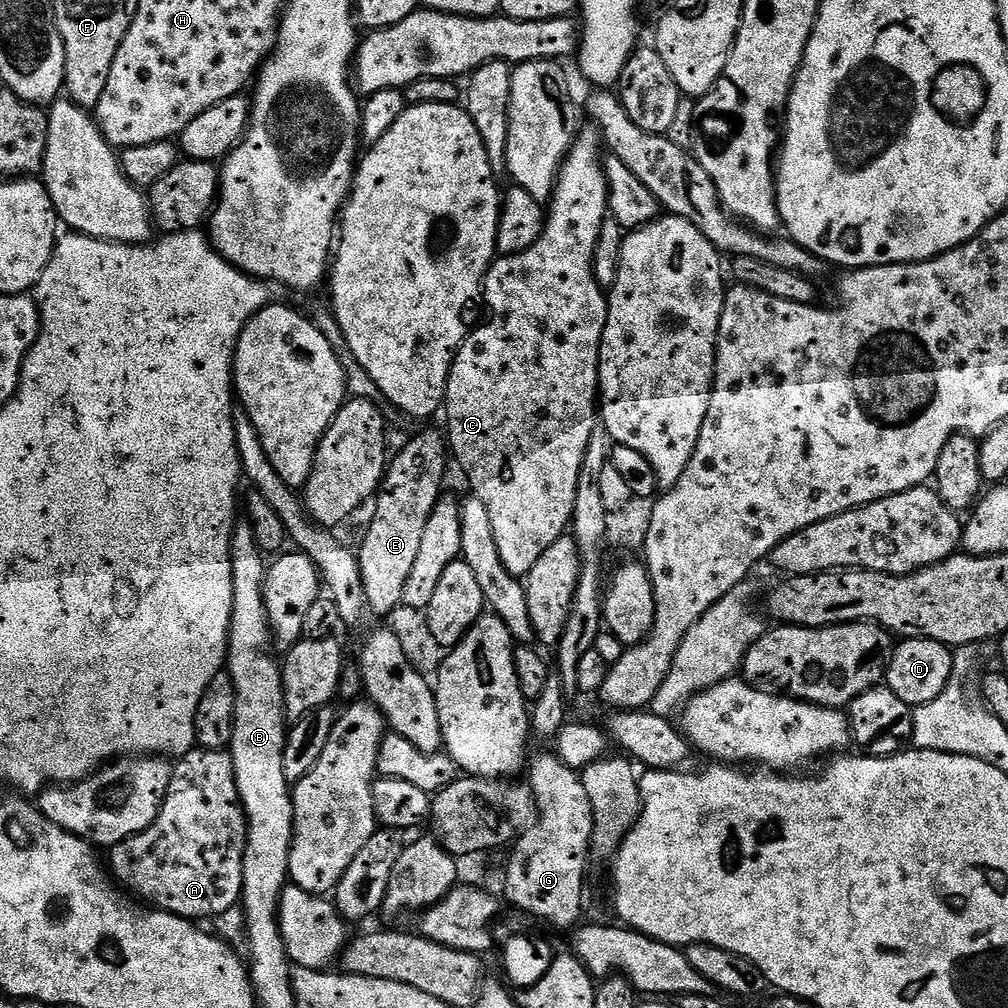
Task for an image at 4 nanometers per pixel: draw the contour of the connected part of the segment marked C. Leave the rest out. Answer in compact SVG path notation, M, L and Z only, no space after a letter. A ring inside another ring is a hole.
M588 126L588 129L586 129L586 130L585 130L585 132L584 132L584 129L583 129L583 131L581 131L581 132L580 132L580 133L579 133L579 135L577 135L577 137L576 137L576 142L575 142L575 144L573 144L573 146L572 146L572 148L571 148L571 150L570 150L570 151L569 151L569 152L568 152L568 157L566 157L566 158L565 158L565 160L564 160L564 164L563 164L563 165L562 165L562 166L561 166L561 167L560 167L560 174L559 174L559 176L557 176L557 177L556 177L556 188L555 188L555 189L554 189L554 190L553 190L553 192L552 192L552 199L551 199L551 201L550 201L550 203L549 203L549 204L548 204L548 205L547 205L547 208L546 208L546 219L545 219L545 222L544 222L544 229L543 229L543 230L542 230L542 234L541 234L541 235L540 235L540 237L539 237L539 238L538 238L538 242L534 242L534 246L530 246L530 250L522 250L522 251L521 251L521 252L519 252L519 253L518 253L518 254L514 254L514 255L513 255L513 256L500 256L500 257L499 257L499 258L497 258L497 259L495 259L495 260L493 260L493 261L492 261L492 266L491 266L491 268L489 268L489 270L488 270L488 273L487 273L487 274L486 274L486 275L484 275L484 294L483 294L483 297L482 297L482 300L483 300L483 303L484 303L484 304L485 304L485 305L486 305L486 308L489 308L489 310L490 310L490 311L492 311L492 321L490 321L490 322L489 322L489 324L488 324L488 328L480 328L480 327L481 327L481 326L476 326L476 327L473 327L473 329L472 329L472 331L471 331L471 332L469 332L469 334L468 334L468 336L467 336L467 338L466 338L466 339L465 339L465 340L464 340L464 344L463 344L463 345L462 345L462 347L461 347L461 348L460 348L460 349L459 349L459 350L458 350L458 354L457 354L457 355L456 355L456 357L455 357L455 358L454 358L454 362L453 362L453 363L452 363L452 373L450 373L450 374L449 374L449 376L448 376L448 389L447 389L447 390L446 390L446 394L445 394L445 395L444 395L444 406L443 406L443 411L444 411L444 412L445 412L445 413L447 413L447 412L448 412L448 428L447 428L447 427L446 427L446 440L447 440L447 443L448 443L448 444L449 444L449 445L450 445L450 452L451 452L451 455L452 455L452 456L453 456L453 457L454 457L454 460L455 460L455 456L454 456L454 455L456 455L456 460L457 460L457 462L458 462L458 463L460 463L460 468L461 468L461 470L462 470L462 471L464 471L464 472L465 472L465 474L466 474L466 475L468 475L468 484L469 484L469 486L470 486L470 487L472 487L472 489L470 489L470 492L471 492L471 495L473 495L473 496L476 496L476 497L477 497L477 498L479 498L479 499L480 499L480 500L481 500L481 501L482 501L482 503L483 503L483 504L484 504L484 505L485 505L485 506L486 506L486 511L488 511L488 512L489 512L489 514L490 514L490 526L494 526L494 542L498 542L498 554L502 554L502 564L503 564L503 565L504 565L504 566L506 566L506 570L510 570L510 574L511 574L511 575L512 575L512 576L515 576L515 577L517 577L517 578L524 578L524 577L527 577L527 574L528 574L528 572L529 572L529 571L530 571L530 569L531 569L531 568L532 568L532 567L533 567L533 566L534 566L534 562L538 562L538 558L542 558L542 554L546 554L546 550L550 550L550 546L554 546L554 542L558 542L558 538L559 538L559 537L560 537L560 536L563 536L563 535L565 535L565 533L567 533L567 532L568 532L568 531L569 531L569 528L570 528L570 525L571 525L571 522L572 522L572 515L573 515L573 514L574 514L574 498L575 498L575 497L576 497L576 495L577 495L577 494L578 494L578 474L582 474L582 458L583 458L583 457L584 457L584 455L585 455L585 454L586 454L586 446L587 446L587 445L588 445L588 443L589 443L589 442L590 442L590 438L591 438L591 437L592 437L592 431L593 431L593 430L594 430L594 429L595 429L595 428L597 428L597 426L598 426L598 389L599 389L599 386L600 386L600 343L601 343L601 342L602 342L602 334L603 334L603 333L604 333L604 327L605 327L605 326L606 326L606 318L607 318L607 317L608 317L608 298L607 298L607 295L606 295L606 292L605 292L605 289L603 289L603 288L601 288L601 286L600 286L600 283L598 283L598 281L596 281L596 279L595 279L595 278L594 278L594 266L593 266L593 265L592 265L592 263L593 263L593 262L594 262L594 250L595 250L595 249L596 249L596 247L597 247L597 246L598 246L598 238L599 238L599 237L600 237L600 231L601 231L601 230L602 230L602 226L603 226L603 225L604 225L604 221L605 221L605 220L607 220L607 219L609 219L609 216L610 216L610 213L609 213L609 211L608 211L608 183L607 183L607 182L606 182L606 174L605 174L605 173L604 173L604 160L603 160L603 159L602 159L602 155L601 155L601 156L600 156L600 148L601 148L601 152L602 152L602 137L601 137L601 135L600 135L600 133L599 133L599 131L597 131L597 129L596 129L596 128L595 128L595 127L592 127L592 126Z

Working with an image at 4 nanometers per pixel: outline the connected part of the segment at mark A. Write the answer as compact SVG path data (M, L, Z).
M197 746L173 767L172 786L155 822L144 832L123 840L111 849L110 872L133 897L139 898L145 905L183 916L185 920L208 922L241 903L242 862L246 841L248 815L240 800L231 751Z

